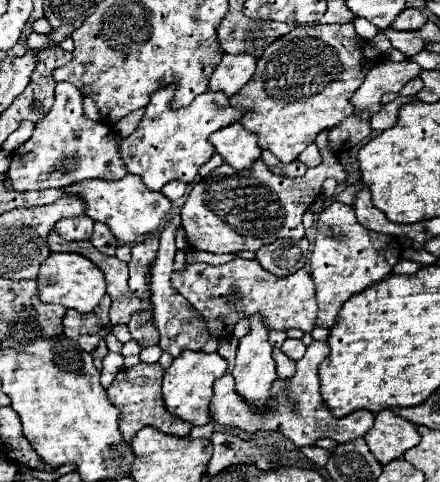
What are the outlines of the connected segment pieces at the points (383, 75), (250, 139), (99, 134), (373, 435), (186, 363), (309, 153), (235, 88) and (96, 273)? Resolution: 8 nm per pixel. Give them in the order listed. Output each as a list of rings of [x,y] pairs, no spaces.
[[[381,60],[381,64],[375,64],[369,70],[361,88],[353,94],[351,102],[355,110],[359,112],[367,108],[369,114],[377,112],[377,108],[381,108],[381,96],[385,92],[399,92],[419,72],[421,68],[411,60],[403,60],[403,62]]]
[[[239,122],[213,132],[209,140],[215,146],[215,150],[223,156],[223,160],[235,170],[249,168],[261,156],[257,134],[245,130]]]
[[[57,82],[55,104],[49,114],[35,124],[33,136],[21,144],[11,158],[9,178],[13,190],[67,188],[75,182],[99,178],[121,180],[127,168],[119,153],[119,134],[101,121],[89,120],[83,114],[83,94],[69,82]]]
[[[385,408],[375,416],[375,426],[365,434],[365,442],[375,458],[385,466],[417,446],[421,434],[413,422],[397,416],[391,408]]]
[[[185,350],[181,352],[173,364],[165,370],[163,376],[163,400],[169,412],[177,414],[181,420],[187,420],[191,424],[207,424],[211,422],[211,400],[213,400],[213,382],[221,378],[227,372],[227,360],[221,358],[217,352],[195,352]]]
[[[315,144],[307,146],[301,154],[299,154],[299,160],[305,164],[305,166],[317,166],[321,162],[321,156],[319,156],[319,150]]]
[[[223,54],[209,80],[209,90],[223,90],[227,96],[237,94],[253,76],[255,64],[257,60],[249,54]]]
[[[51,252],[49,258],[41,264],[37,282],[39,282],[41,302],[61,304],[65,308],[73,308],[79,312],[91,312],[105,296],[105,274],[89,258],[81,254],[53,254]]]

